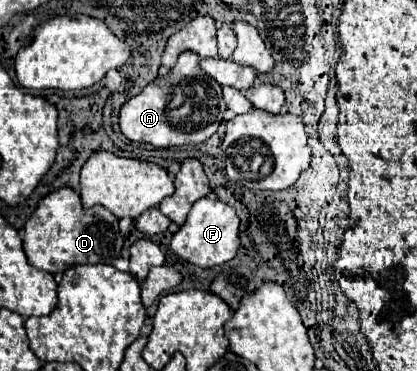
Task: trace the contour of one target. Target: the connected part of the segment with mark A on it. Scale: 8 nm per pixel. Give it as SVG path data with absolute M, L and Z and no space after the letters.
M189 50L177 58L177 64L165 76L157 76L141 94L121 106L119 128L129 140L147 142L157 148L199 144L217 132L225 108L221 86L199 68L199 56Z

